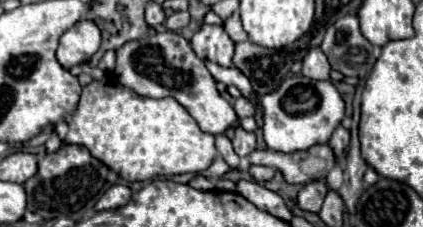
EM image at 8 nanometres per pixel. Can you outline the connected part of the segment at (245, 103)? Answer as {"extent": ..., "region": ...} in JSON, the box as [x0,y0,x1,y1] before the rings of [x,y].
{"extent":[233,96,255,118],"region":[[[239,96],[235,100],[233,108],[235,108],[235,112],[237,112],[239,118],[245,118],[245,116],[253,116],[255,114],[255,104],[249,98],[245,98],[245,96]]]}

